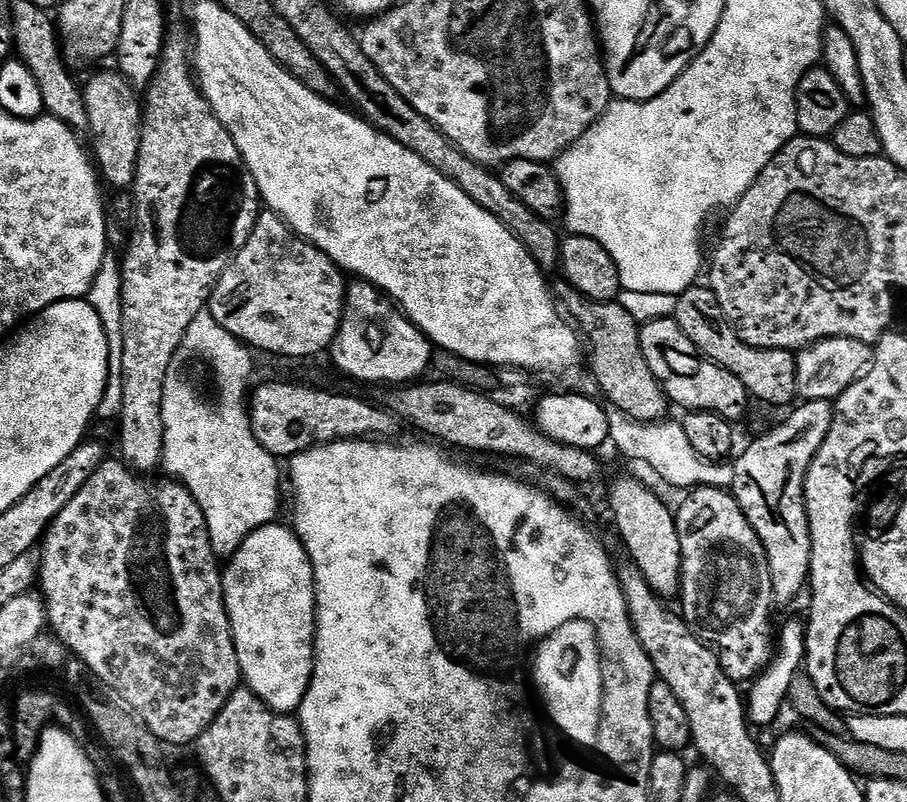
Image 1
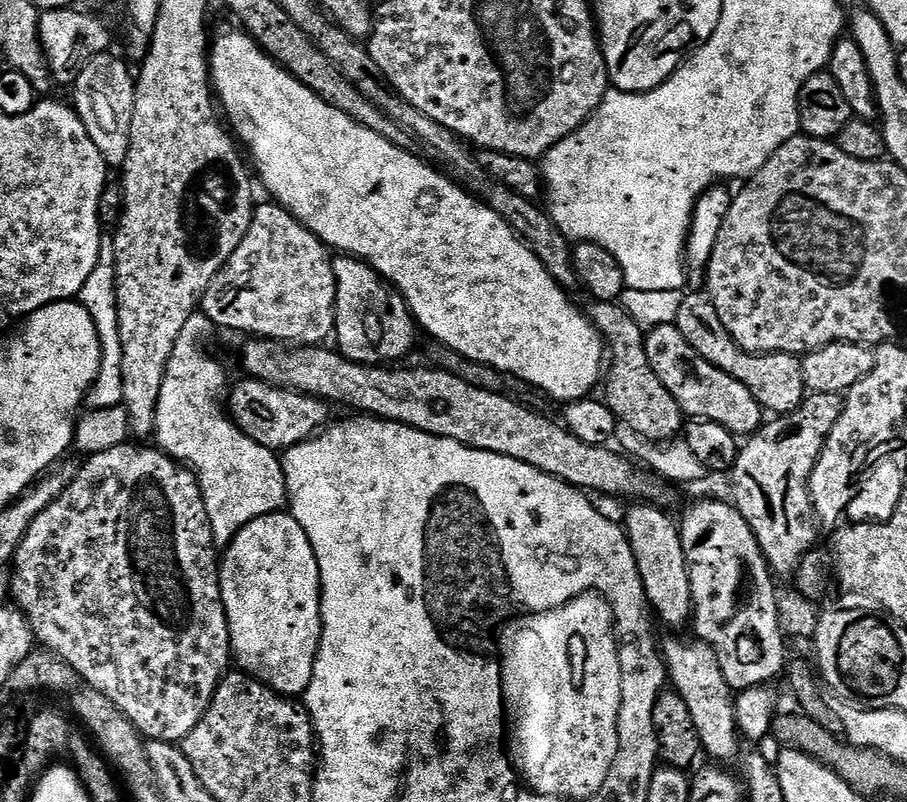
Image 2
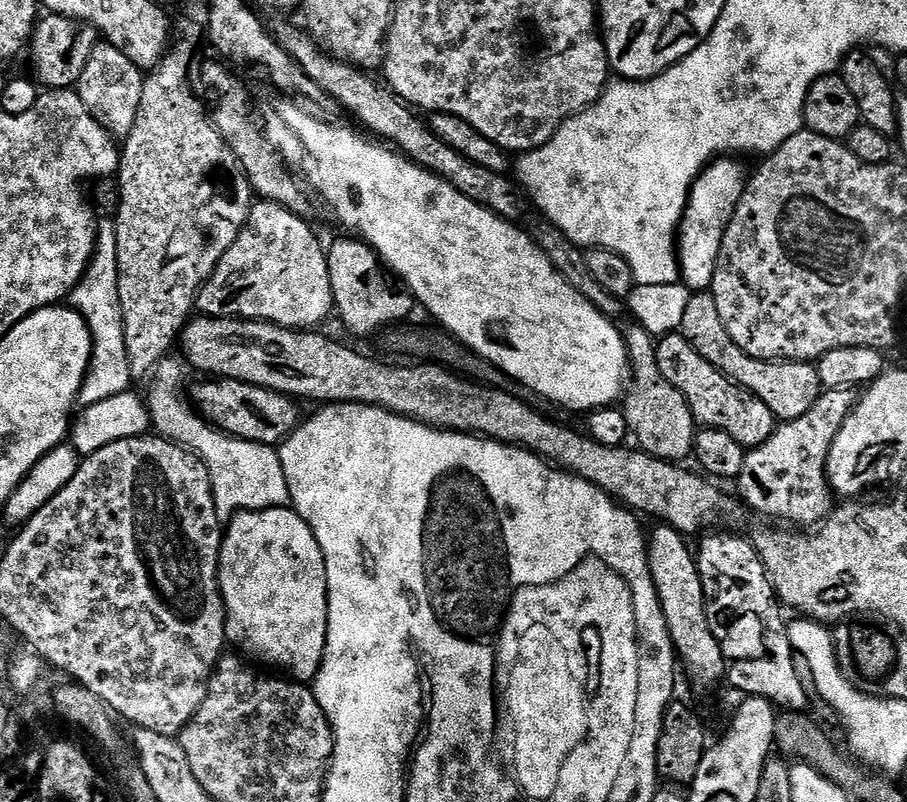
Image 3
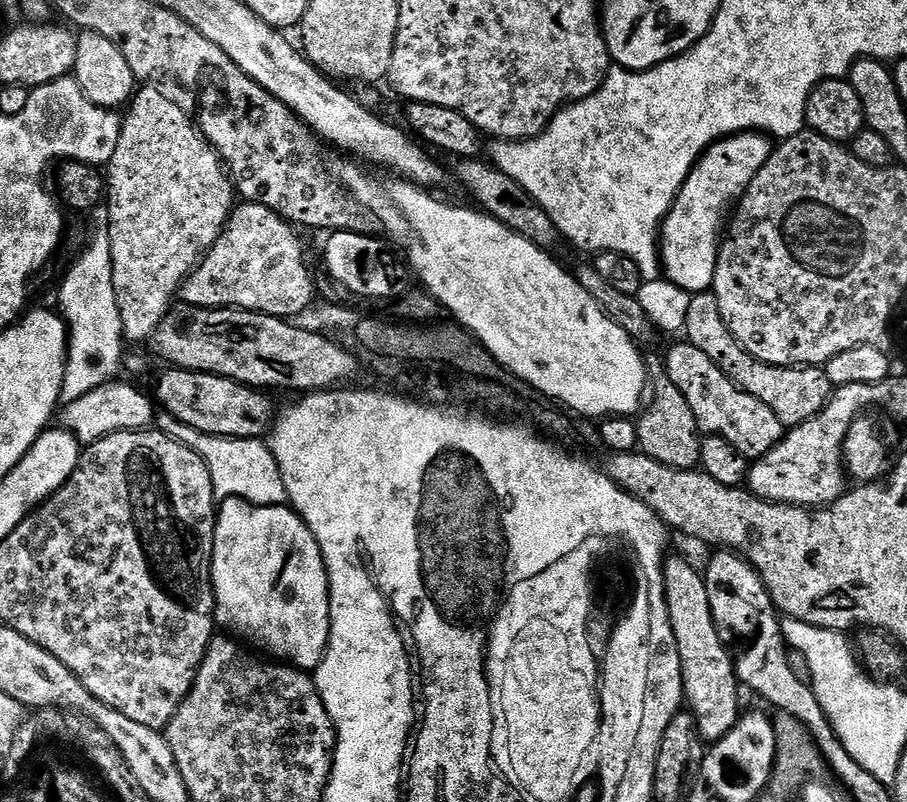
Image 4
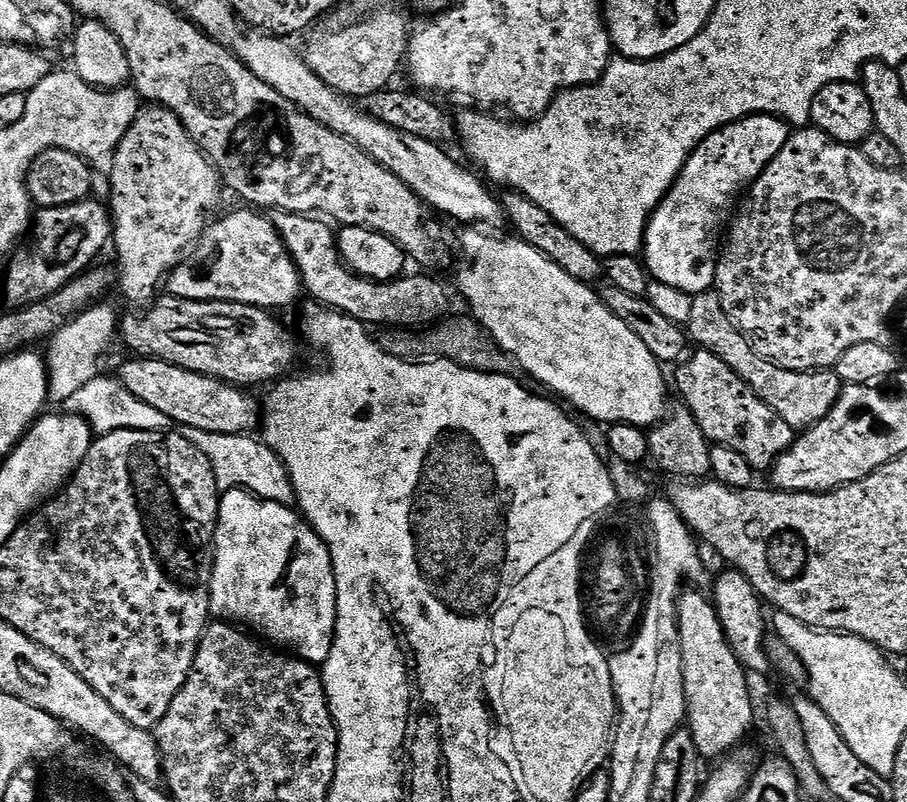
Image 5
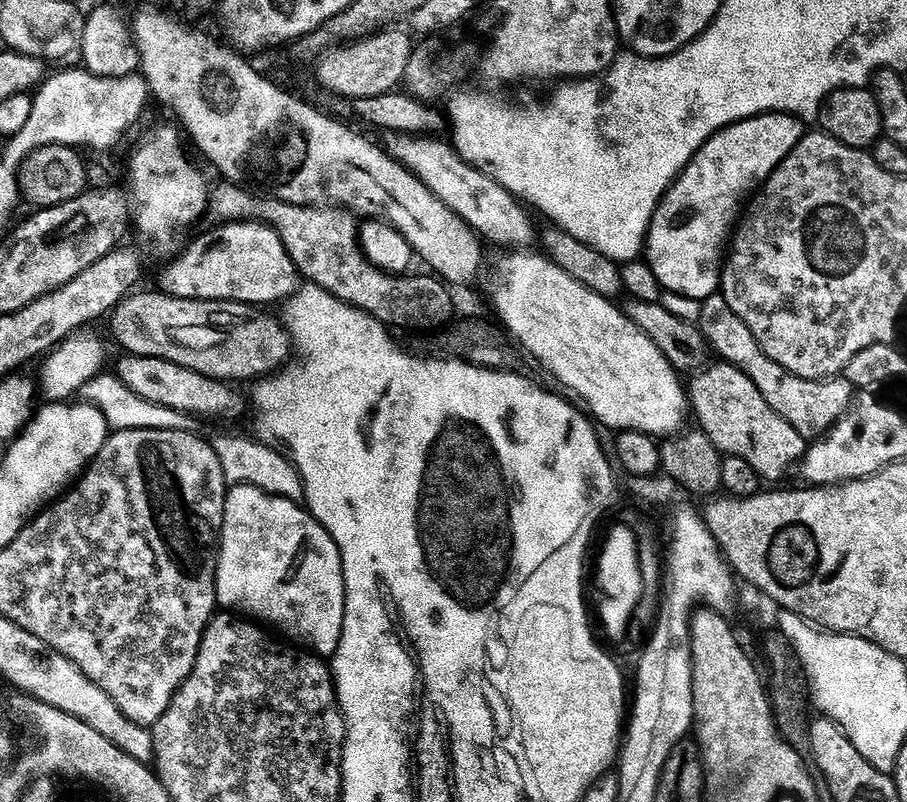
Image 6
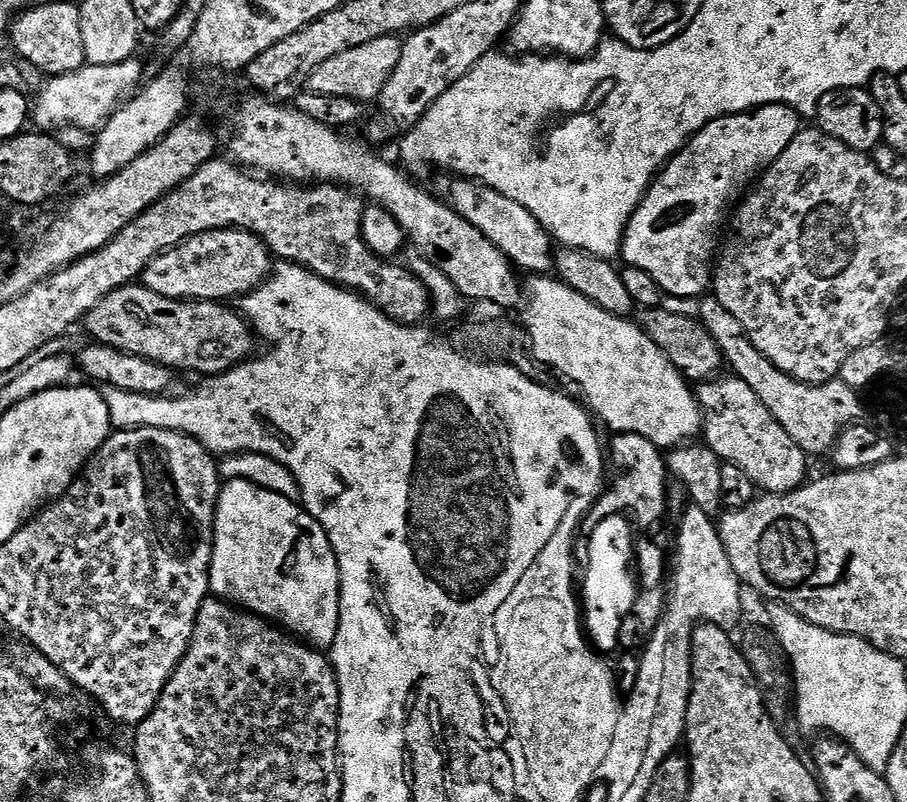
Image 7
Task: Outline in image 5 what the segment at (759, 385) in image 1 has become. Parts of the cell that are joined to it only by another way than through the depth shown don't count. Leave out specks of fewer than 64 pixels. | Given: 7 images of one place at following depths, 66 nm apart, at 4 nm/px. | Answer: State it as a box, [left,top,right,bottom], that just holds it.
[686,290,842,430]

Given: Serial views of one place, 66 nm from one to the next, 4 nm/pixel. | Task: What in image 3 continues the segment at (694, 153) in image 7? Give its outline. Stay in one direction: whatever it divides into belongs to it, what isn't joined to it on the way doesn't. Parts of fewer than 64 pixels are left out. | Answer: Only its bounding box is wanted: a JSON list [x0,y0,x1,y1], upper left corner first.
[678,158,746,290]

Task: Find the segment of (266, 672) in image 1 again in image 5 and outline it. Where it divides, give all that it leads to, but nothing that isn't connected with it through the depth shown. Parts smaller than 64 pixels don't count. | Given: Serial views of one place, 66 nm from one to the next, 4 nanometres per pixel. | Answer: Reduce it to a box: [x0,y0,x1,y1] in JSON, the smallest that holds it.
[212,488,337,666]

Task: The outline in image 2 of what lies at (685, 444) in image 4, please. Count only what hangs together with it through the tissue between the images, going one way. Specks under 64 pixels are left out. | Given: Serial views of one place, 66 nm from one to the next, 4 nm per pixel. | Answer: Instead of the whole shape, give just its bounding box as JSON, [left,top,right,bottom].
[586,301,686,441]

